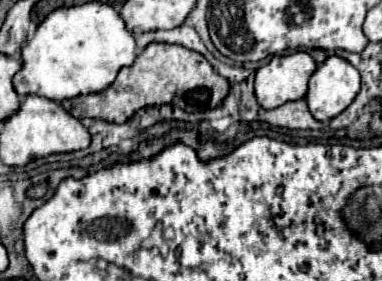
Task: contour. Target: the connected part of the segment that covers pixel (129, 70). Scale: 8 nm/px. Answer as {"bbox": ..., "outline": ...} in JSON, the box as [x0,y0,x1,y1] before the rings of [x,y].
{"bbox":[63,43,229,123],"outline":[[[151,43],[137,55],[131,67],[123,67],[111,87],[95,95],[79,95],[75,99],[63,101],[63,107],[73,117],[97,117],[109,123],[125,123],[131,119],[141,107],[153,105],[175,105],[187,113],[215,109],[223,103],[229,93],[229,81],[215,73],[209,61],[191,49],[181,45],[167,43]]]}

